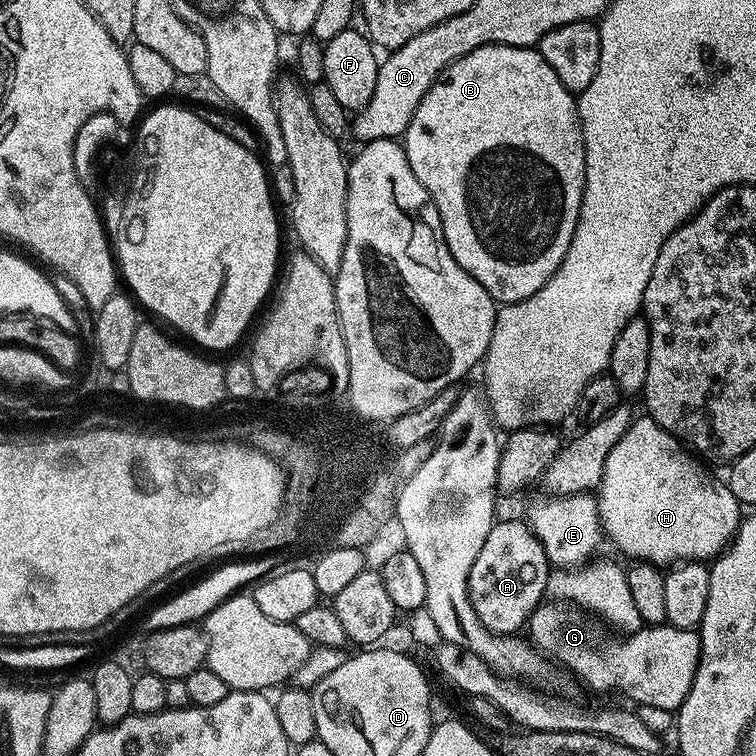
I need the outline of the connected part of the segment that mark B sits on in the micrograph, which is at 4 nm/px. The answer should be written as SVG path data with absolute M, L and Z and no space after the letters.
M487 44L478 50L470 50L470 54L458 58L450 67L445 68L430 86L418 110L414 110L414 118L410 118L410 126L404 131L402 143L406 158L410 162L410 170L414 170L418 182L426 186L438 210L442 234L446 238L450 254L454 254L454 262L458 262L458 266L462 266L466 274L473 276L500 306L517 304L518 301L530 298L535 292L542 290L544 283L556 273L558 266L564 261L580 217L586 178L586 154L577 97L568 92L566 86L562 86L562 78L558 78L558 74L550 70L550 62L542 58L540 51L535 47L519 48L505 44Z

